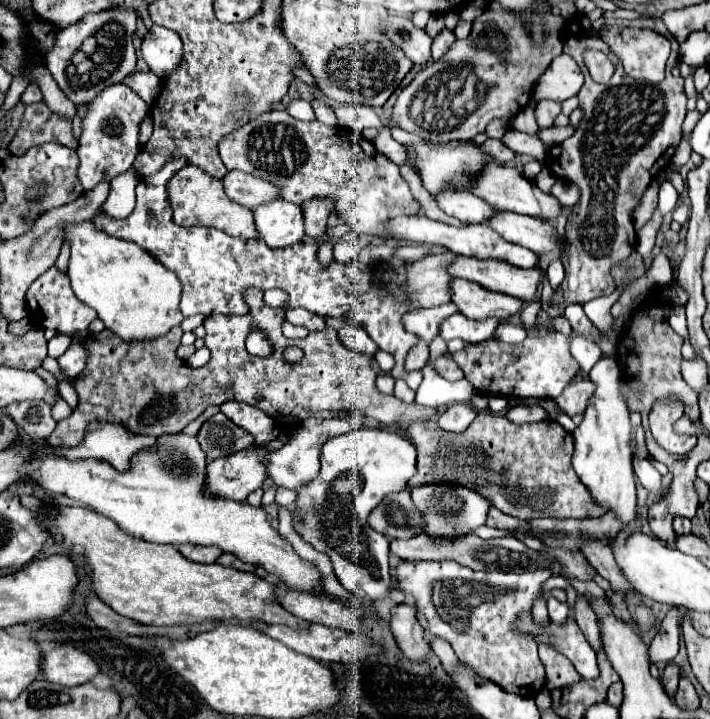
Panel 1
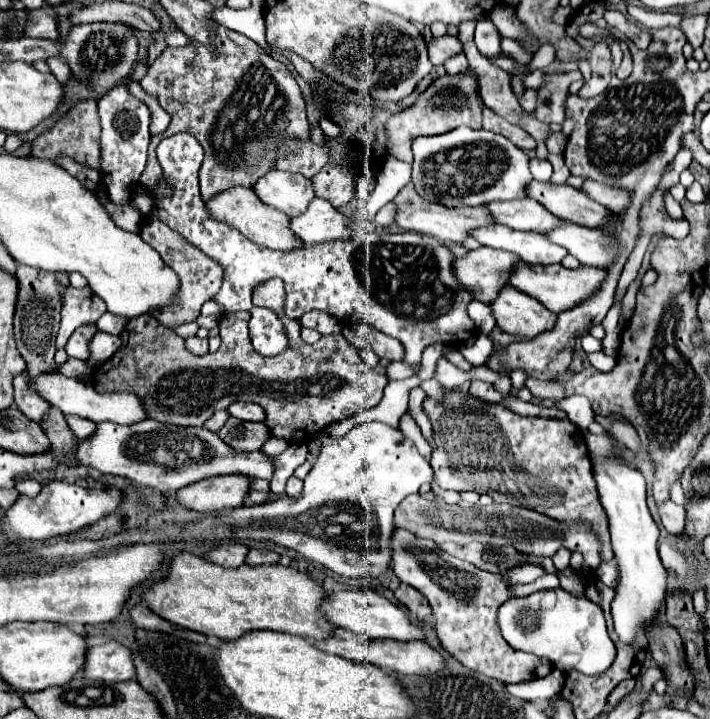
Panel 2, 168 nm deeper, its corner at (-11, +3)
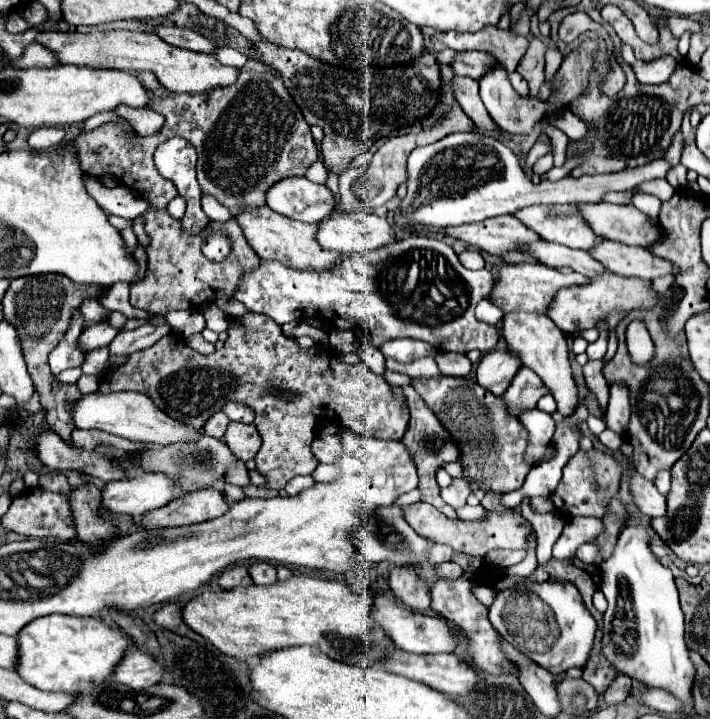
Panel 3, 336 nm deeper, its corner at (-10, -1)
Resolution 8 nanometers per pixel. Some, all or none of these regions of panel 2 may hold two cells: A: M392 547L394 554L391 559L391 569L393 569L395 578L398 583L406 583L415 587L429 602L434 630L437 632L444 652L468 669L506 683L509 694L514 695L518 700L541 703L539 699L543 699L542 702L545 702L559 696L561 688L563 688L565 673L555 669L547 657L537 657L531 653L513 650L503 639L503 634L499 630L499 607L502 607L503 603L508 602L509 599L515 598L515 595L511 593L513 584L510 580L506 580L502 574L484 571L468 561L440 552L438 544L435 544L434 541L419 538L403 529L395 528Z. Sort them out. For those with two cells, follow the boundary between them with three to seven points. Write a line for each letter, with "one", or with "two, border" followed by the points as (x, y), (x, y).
A: two, border (554, 668), (545, 676), (524, 682), (506, 684)

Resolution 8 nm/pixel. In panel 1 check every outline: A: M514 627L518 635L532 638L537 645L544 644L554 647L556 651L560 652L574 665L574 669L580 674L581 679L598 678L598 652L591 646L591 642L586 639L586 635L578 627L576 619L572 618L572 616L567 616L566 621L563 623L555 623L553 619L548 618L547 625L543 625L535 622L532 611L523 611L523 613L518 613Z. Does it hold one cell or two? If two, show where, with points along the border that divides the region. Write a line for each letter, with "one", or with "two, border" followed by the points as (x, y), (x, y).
A: one

